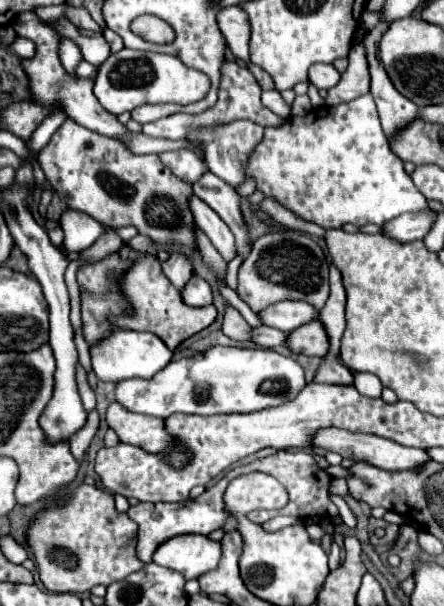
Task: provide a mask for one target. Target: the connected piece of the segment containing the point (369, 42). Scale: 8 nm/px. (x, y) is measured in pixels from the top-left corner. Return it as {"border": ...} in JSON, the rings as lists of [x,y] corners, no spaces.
{"border":[[[388,22],[376,24],[368,32],[368,36],[362,40],[362,44],[366,46],[366,52],[368,52],[368,64],[370,64],[370,76],[372,76],[370,92],[378,106],[382,128],[384,128],[386,136],[390,138],[394,132],[402,130],[410,120],[414,120],[418,116],[418,106],[414,102],[410,102],[408,98],[404,98],[394,88],[394,84],[390,82],[390,78],[384,70],[382,60],[378,58],[380,40],[382,40],[384,32],[388,30],[388,26],[390,26]]]}

